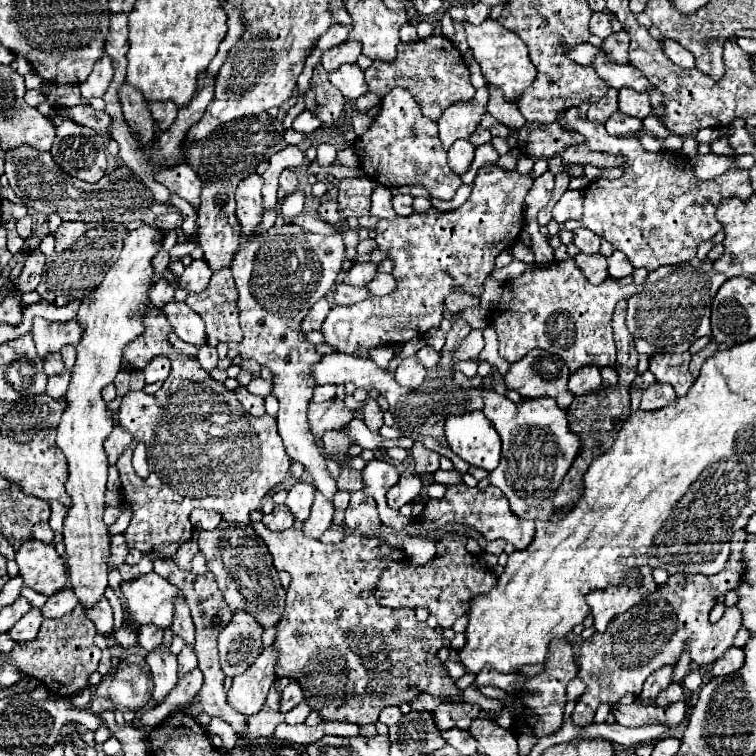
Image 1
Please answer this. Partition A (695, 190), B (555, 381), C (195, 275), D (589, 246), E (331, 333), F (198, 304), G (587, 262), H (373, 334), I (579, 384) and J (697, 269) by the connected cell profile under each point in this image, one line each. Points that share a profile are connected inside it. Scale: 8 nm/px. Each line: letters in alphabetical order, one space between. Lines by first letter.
A
B
C
D
E H
F
G
I
J

